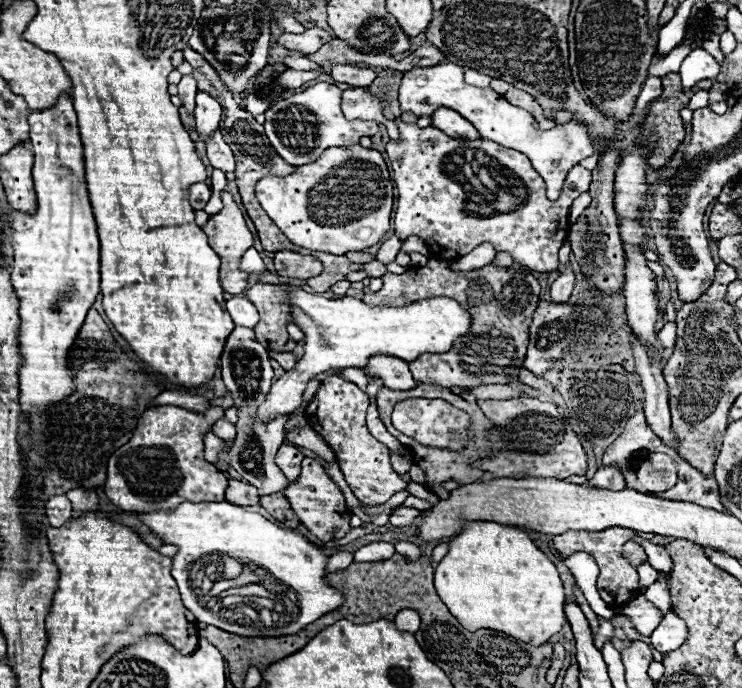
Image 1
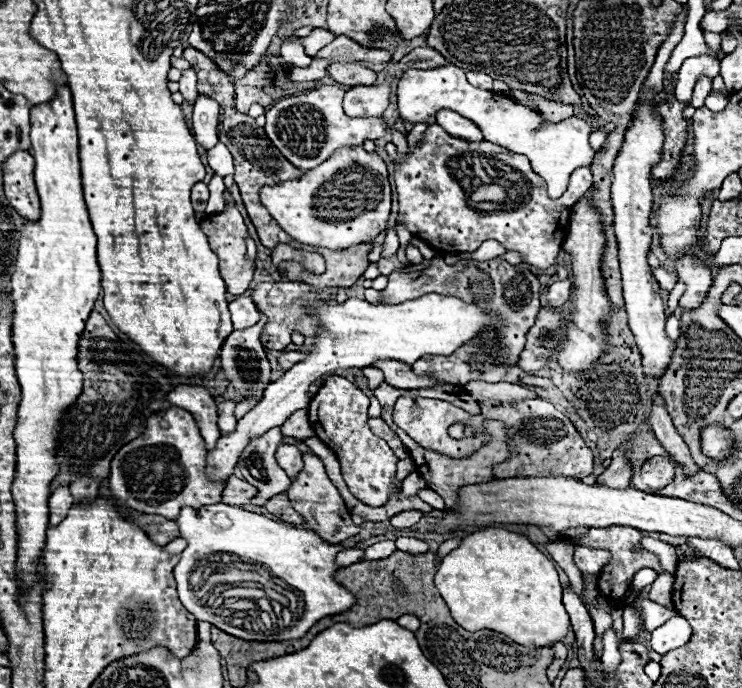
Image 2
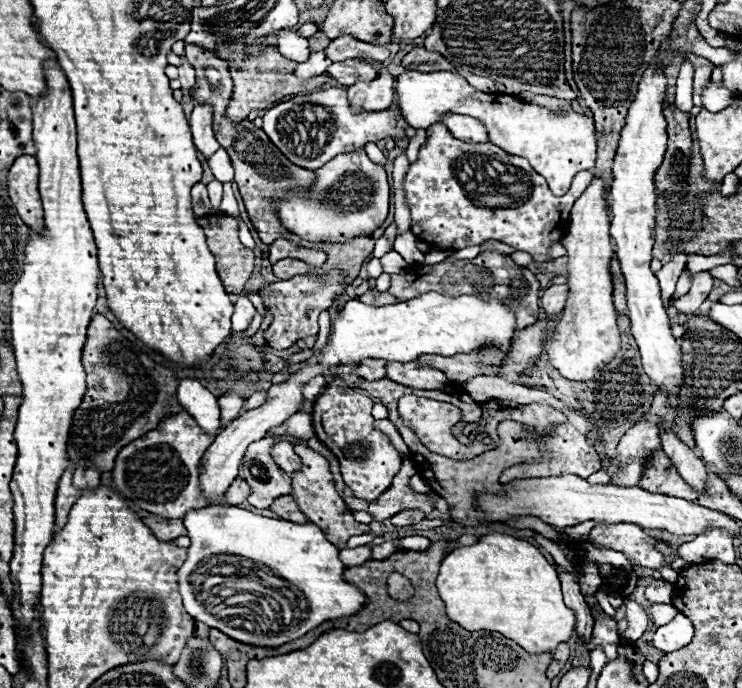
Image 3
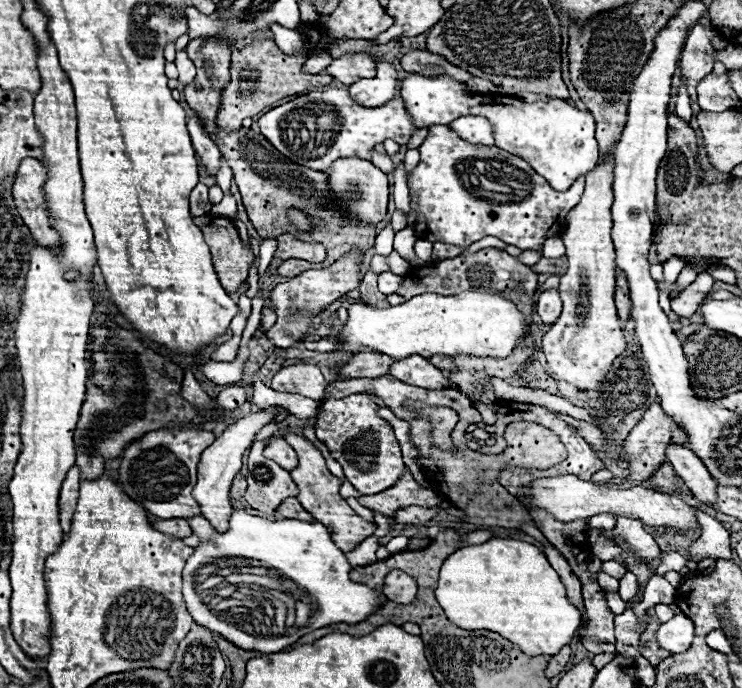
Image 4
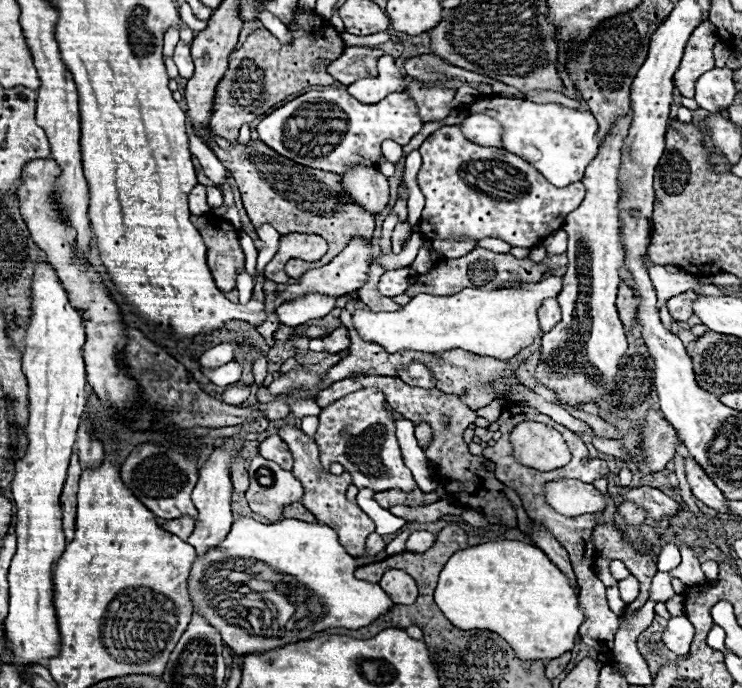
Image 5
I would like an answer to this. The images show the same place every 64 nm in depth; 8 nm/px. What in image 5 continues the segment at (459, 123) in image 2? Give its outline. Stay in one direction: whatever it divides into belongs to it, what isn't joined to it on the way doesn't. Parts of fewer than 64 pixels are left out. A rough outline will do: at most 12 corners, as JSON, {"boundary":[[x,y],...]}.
{"boundary":[[470,114],[462,126],[468,140],[500,148],[504,130],[486,114]]}

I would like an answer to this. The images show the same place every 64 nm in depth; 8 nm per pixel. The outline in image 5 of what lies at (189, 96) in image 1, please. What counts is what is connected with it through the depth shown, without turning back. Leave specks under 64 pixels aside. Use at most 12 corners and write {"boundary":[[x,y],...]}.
{"boundary":[[180,40],[174,58],[182,78],[194,74],[190,44]]}

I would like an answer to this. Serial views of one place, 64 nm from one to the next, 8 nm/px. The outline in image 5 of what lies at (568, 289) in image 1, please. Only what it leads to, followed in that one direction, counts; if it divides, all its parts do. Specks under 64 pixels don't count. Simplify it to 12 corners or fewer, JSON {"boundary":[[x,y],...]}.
{"boundary":[[556,298],[544,300],[538,310],[540,328],[548,332],[560,322]]}

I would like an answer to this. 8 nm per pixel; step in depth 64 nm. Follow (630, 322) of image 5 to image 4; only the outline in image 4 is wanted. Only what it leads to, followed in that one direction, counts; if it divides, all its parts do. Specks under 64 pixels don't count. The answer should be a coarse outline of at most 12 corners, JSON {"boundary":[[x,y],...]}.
{"boundary":[[616,270],[616,308],[622,322],[630,320],[626,276]]}

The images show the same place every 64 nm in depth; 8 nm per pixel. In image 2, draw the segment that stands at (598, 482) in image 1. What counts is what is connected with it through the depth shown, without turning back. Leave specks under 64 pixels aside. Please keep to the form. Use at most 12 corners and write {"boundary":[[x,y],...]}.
{"boundary":[[626,438],[614,450],[600,484],[628,488],[632,462],[626,456]]}

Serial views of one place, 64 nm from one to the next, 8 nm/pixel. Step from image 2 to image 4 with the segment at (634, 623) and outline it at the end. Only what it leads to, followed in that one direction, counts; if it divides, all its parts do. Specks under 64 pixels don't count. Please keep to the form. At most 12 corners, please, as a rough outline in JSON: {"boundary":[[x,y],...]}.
{"boundary":[[664,576],[648,580],[643,601],[631,606],[646,629],[646,610],[674,602],[675,588]]}

